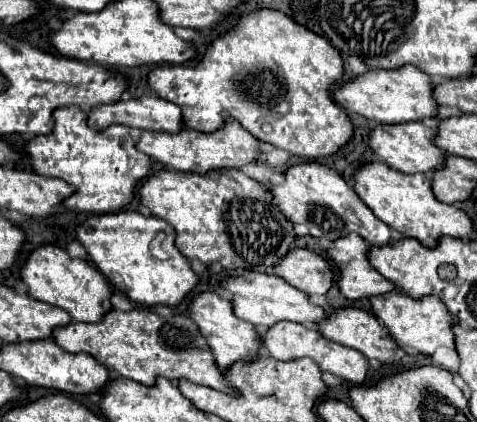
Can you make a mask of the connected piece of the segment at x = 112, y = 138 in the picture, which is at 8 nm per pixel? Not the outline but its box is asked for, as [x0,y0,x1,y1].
[26,107,152,213]

